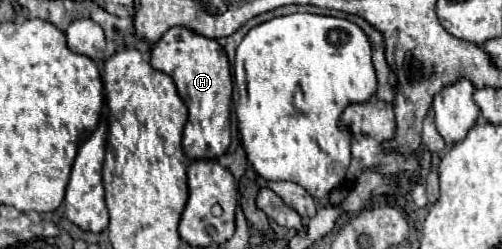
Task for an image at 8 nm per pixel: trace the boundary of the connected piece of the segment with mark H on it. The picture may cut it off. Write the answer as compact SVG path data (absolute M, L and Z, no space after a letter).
M172 27L152 43L150 65L172 77L178 95L188 107L182 147L188 159L218 159L230 145L230 105L232 77L226 51L216 39L198 35L188 27Z

